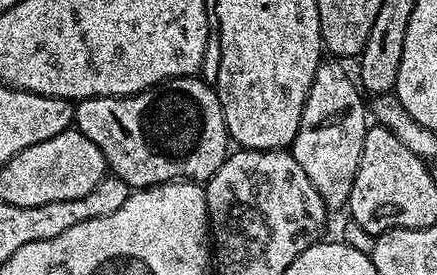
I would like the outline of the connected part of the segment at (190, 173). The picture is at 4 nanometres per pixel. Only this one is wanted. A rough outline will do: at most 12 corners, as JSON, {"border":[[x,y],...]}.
{"border":[[215,86],[85,97],[74,125],[131,190],[205,183],[232,142]]}

